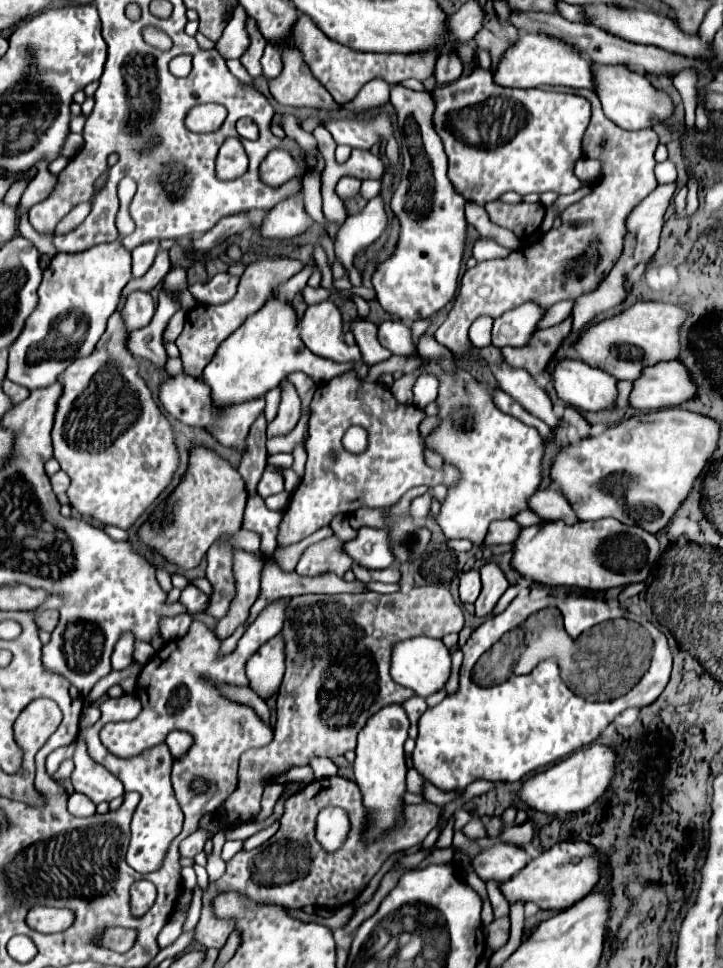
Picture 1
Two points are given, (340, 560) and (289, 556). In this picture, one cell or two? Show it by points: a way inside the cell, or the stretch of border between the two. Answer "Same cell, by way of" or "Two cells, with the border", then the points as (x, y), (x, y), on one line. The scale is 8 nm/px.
Two cells, with the border (295, 571), (297, 562), (299, 562), (303, 552), (309, 546), (333, 535)

